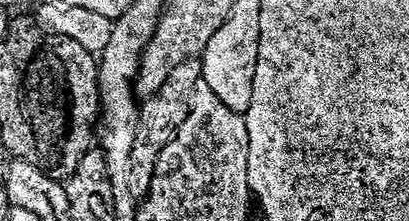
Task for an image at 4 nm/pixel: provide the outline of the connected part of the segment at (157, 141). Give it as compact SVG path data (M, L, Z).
M190 59L177 65L177 69L173 69L173 73L169 73L169 77L165 77L165 85L161 85L161 89L157 89L155 95L142 100L136 136L133 137L132 172L129 182L129 190L135 200L142 200L146 195L155 172L157 157L185 121L191 108L191 100L195 98L195 90L202 77L202 62L199 59Z

